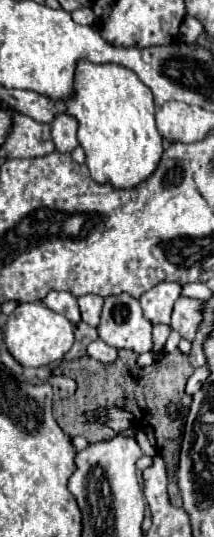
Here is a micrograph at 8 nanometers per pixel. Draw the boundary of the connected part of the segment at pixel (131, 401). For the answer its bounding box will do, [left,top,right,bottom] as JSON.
[53,350,193,506]

